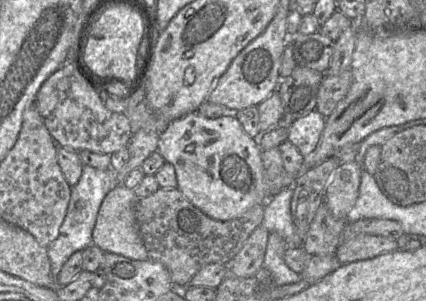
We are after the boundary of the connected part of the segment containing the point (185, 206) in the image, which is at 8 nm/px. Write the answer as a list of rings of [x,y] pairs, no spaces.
[[[160,187],[148,197],[137,198],[135,219],[149,259],[166,267],[173,284],[184,285],[203,266],[230,261],[250,234],[262,225],[264,209],[265,204],[259,203],[235,219],[219,221],[195,207],[178,188]]]

